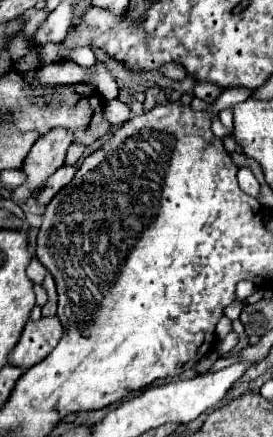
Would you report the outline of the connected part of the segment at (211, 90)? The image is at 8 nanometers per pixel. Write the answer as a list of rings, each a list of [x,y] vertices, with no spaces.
[[[196,83],[194,85],[194,95],[202,97],[206,103],[212,103],[220,93],[222,93],[222,89],[212,83]]]

